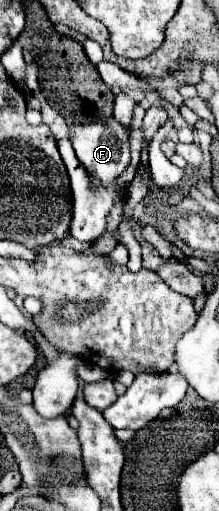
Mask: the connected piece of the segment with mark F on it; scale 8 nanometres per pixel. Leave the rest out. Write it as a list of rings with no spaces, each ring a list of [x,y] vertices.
[[[69,117],[69,133],[71,133],[71,143],[77,153],[77,159],[85,167],[85,171],[101,183],[101,187],[107,187],[113,183],[129,165],[129,149],[127,149],[127,131],[111,117],[107,121],[95,121],[95,123],[81,123],[75,121],[75,117]]]

